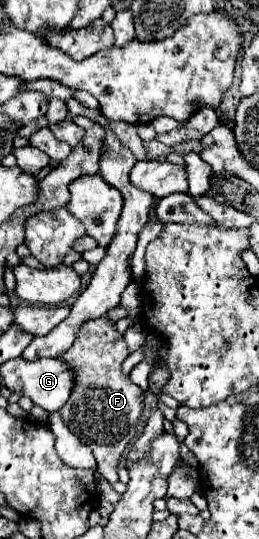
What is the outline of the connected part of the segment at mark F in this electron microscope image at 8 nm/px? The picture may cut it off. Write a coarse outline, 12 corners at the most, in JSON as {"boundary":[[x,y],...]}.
{"boundary":[[104,316],[60,356],[76,388],[60,414],[98,472],[136,436],[144,392],[122,374],[128,350]]}

